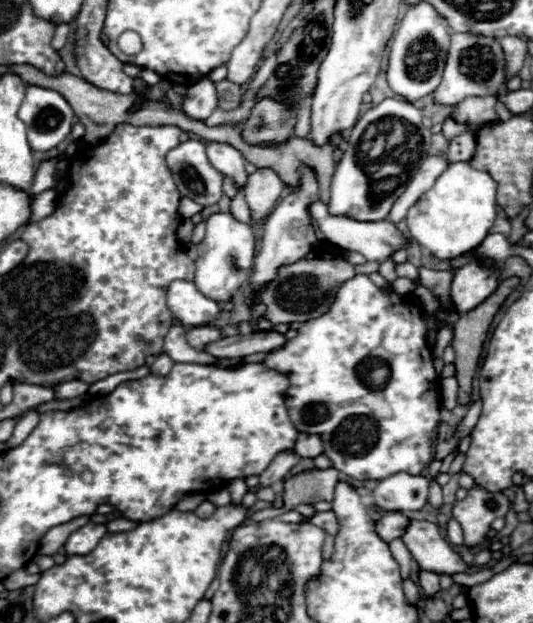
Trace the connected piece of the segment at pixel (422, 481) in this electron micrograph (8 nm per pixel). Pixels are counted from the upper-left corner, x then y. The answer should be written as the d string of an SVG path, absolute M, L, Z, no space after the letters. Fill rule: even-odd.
M396 473L386 479L380 479L372 491L374 503L386 511L418 511L428 501L430 479L422 475Z

